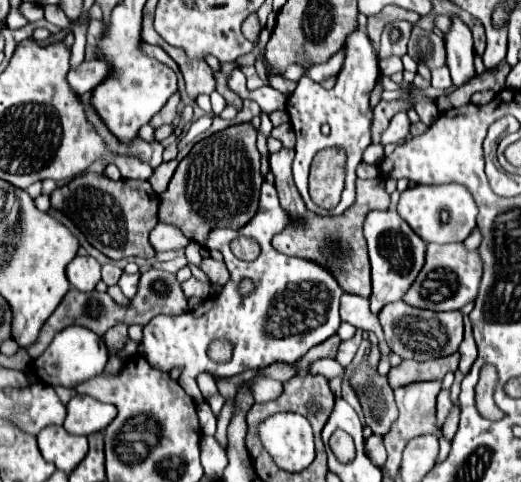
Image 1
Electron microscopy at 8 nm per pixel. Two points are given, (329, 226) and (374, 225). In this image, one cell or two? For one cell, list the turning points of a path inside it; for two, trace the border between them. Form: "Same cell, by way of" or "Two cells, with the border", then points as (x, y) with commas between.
Two cells, with the border (369, 298), (371, 295), (371, 263), (367, 250), (367, 241), (363, 234), (363, 224), (370, 211), (389, 210)

